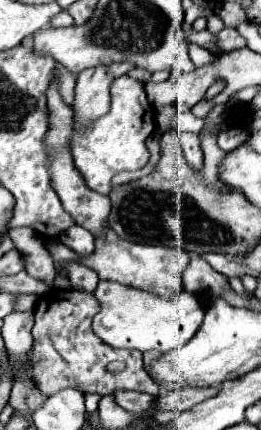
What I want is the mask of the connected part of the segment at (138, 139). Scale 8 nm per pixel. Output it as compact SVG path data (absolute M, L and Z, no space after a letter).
M120 76L112 84L112 106L110 112L102 118L82 126L78 122L72 122L72 138L70 138L70 152L76 170L82 174L86 186L98 194L110 192L110 180L124 170L140 170L148 162L148 148L146 138L154 132L154 108L146 100L144 84Z

